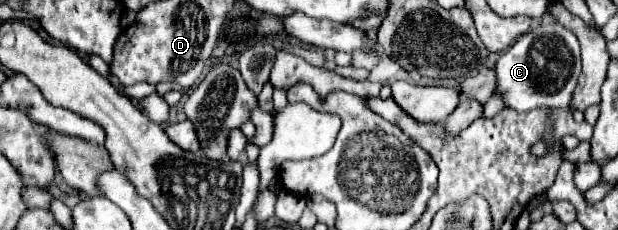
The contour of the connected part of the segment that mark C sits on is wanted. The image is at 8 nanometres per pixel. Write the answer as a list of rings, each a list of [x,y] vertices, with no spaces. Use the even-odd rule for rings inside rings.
[[[553,21],[541,23],[529,33],[521,35],[495,63],[497,71],[497,93],[503,95],[507,107],[519,113],[531,111],[533,107],[549,105],[557,109],[571,109],[571,97],[581,71],[579,39],[571,29]]]

